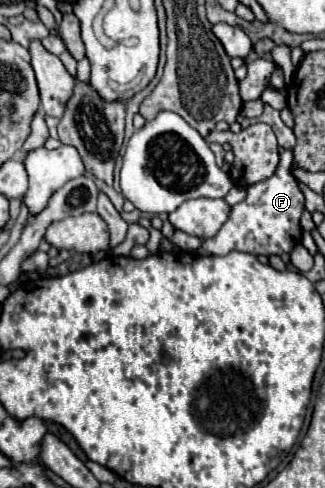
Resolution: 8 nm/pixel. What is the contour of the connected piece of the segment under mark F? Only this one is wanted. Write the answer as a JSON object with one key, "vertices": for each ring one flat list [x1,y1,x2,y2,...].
{"vertices":[[285,150,280,155,280,165,272,177,260,181,258,185,248,187,244,201,236,203,228,215,228,221,222,229,202,243,198,255,226,255,230,251,244,251,250,255,282,255,290,253,302,241,300,217,304,211,304,195,298,187,298,181,290,173,293,151]]}

